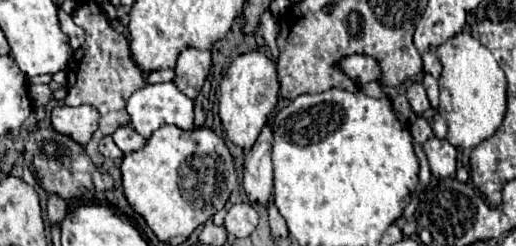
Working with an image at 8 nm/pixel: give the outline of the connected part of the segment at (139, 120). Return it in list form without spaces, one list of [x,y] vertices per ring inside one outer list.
[[[173,81],[161,85],[145,85],[137,89],[127,101],[127,111],[131,115],[133,129],[145,139],[149,139],[151,133],[161,125],[175,125],[183,131],[193,129],[193,101],[187,95],[183,95]]]

